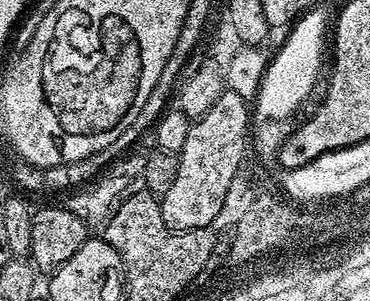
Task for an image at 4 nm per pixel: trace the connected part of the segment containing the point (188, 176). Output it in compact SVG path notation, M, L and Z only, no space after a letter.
M225 89L224 95L206 112L206 116L195 119L189 125L186 144L182 144L178 155L178 174L171 184L170 190L160 198L160 211L162 220L171 230L193 230L203 226L211 227L219 209L222 208L222 202L226 197L226 192L230 189L230 182L236 174L241 173L244 162L244 145L246 147L250 142L250 126L248 130L248 110L250 114L249 103L234 91Z

